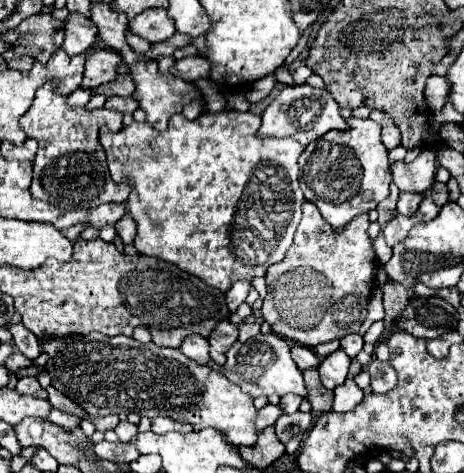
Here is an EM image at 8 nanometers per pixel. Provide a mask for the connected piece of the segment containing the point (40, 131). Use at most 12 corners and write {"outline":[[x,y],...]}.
{"outline":[[57,80],[19,120],[39,142],[31,196],[65,210],[125,202],[97,140],[123,114],[73,108]]}

